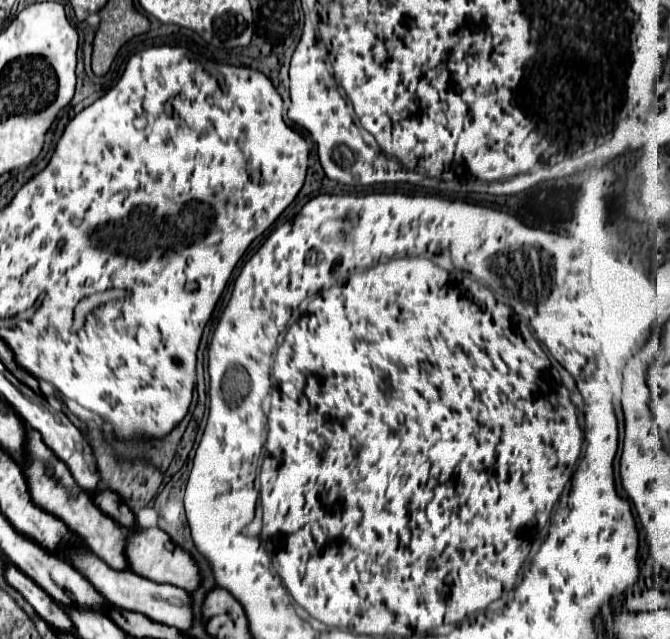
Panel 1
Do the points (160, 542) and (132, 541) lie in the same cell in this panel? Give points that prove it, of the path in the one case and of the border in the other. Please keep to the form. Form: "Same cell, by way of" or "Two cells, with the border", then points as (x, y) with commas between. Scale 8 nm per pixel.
Same cell, by way of (146, 543)

